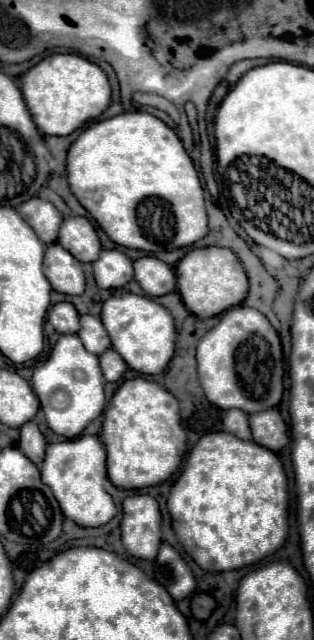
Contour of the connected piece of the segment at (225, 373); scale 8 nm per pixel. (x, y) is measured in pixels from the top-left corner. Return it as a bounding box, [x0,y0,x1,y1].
[198,306,284,414]

